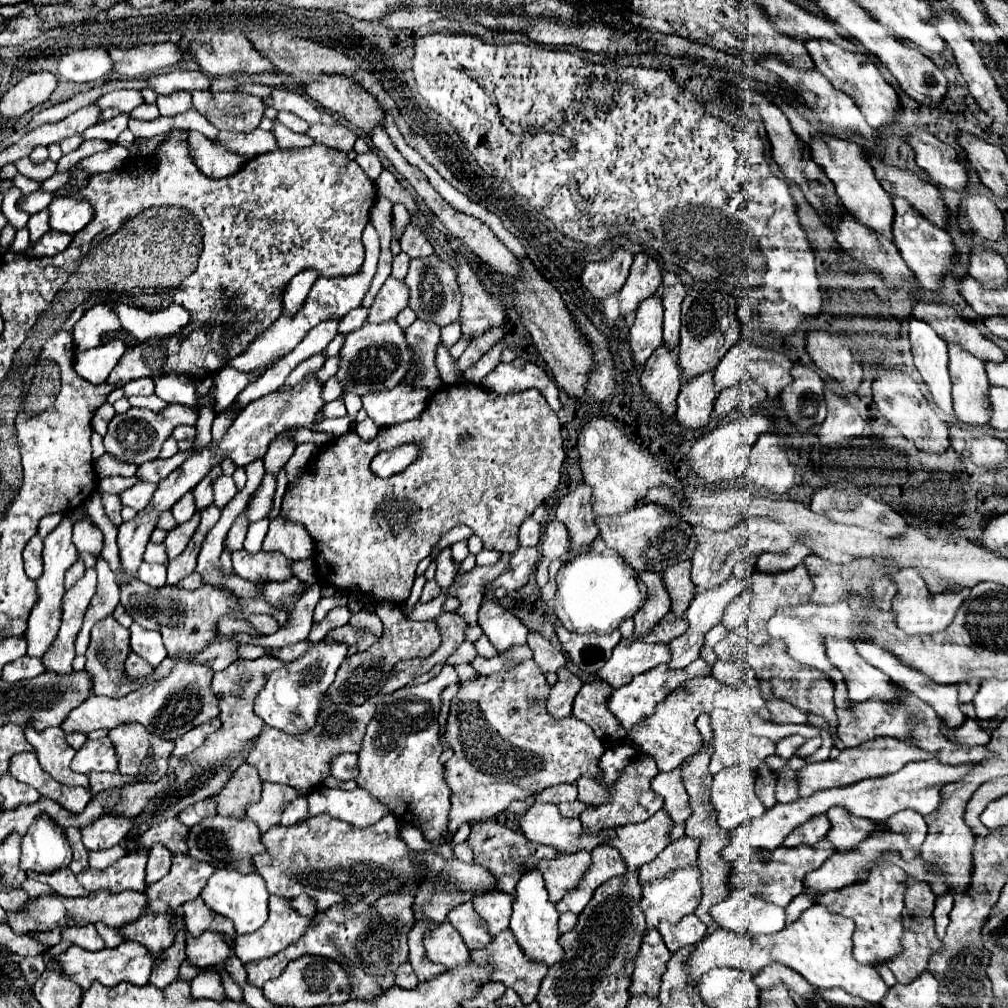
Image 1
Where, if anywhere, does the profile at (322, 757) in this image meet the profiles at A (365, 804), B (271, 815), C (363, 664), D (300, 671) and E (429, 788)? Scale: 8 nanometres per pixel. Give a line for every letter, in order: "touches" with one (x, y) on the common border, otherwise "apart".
A: touches (313, 789)
B: touches (284, 784)
C: touches (354, 703)
D: touches (301, 732)
E: touches (368, 724)

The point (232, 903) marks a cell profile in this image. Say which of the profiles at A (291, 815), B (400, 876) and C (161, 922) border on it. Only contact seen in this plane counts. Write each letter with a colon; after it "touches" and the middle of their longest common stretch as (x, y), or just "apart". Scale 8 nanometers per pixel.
A: apart
B: touches (263, 879)
C: apart

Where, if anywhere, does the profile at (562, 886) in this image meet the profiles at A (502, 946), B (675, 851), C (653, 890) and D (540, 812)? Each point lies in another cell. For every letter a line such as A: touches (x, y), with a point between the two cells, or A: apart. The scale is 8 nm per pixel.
A: apart
B: apart
C: apart
D: touches (577, 850)

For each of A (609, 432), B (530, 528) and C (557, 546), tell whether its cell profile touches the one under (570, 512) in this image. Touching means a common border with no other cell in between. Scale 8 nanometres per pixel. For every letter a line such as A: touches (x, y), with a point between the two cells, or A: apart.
A: touches (591, 497)
B: apart
C: touches (565, 527)

